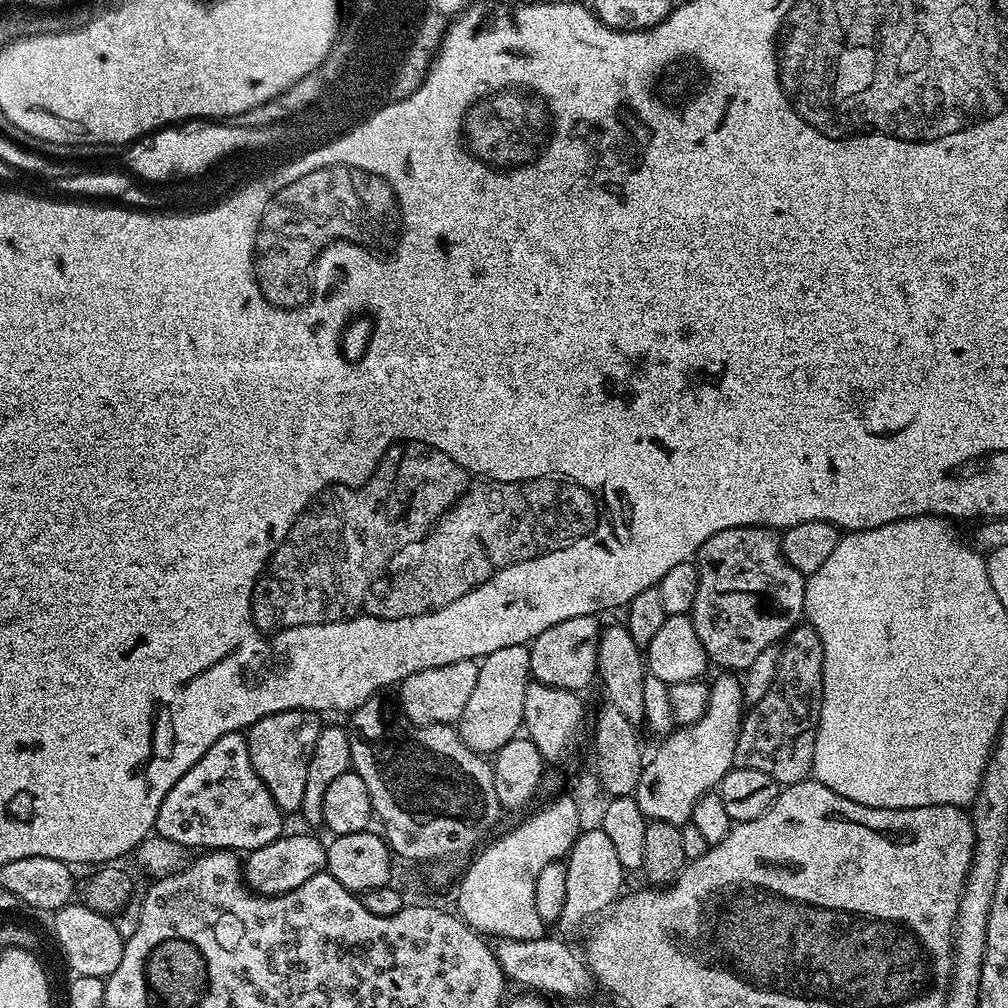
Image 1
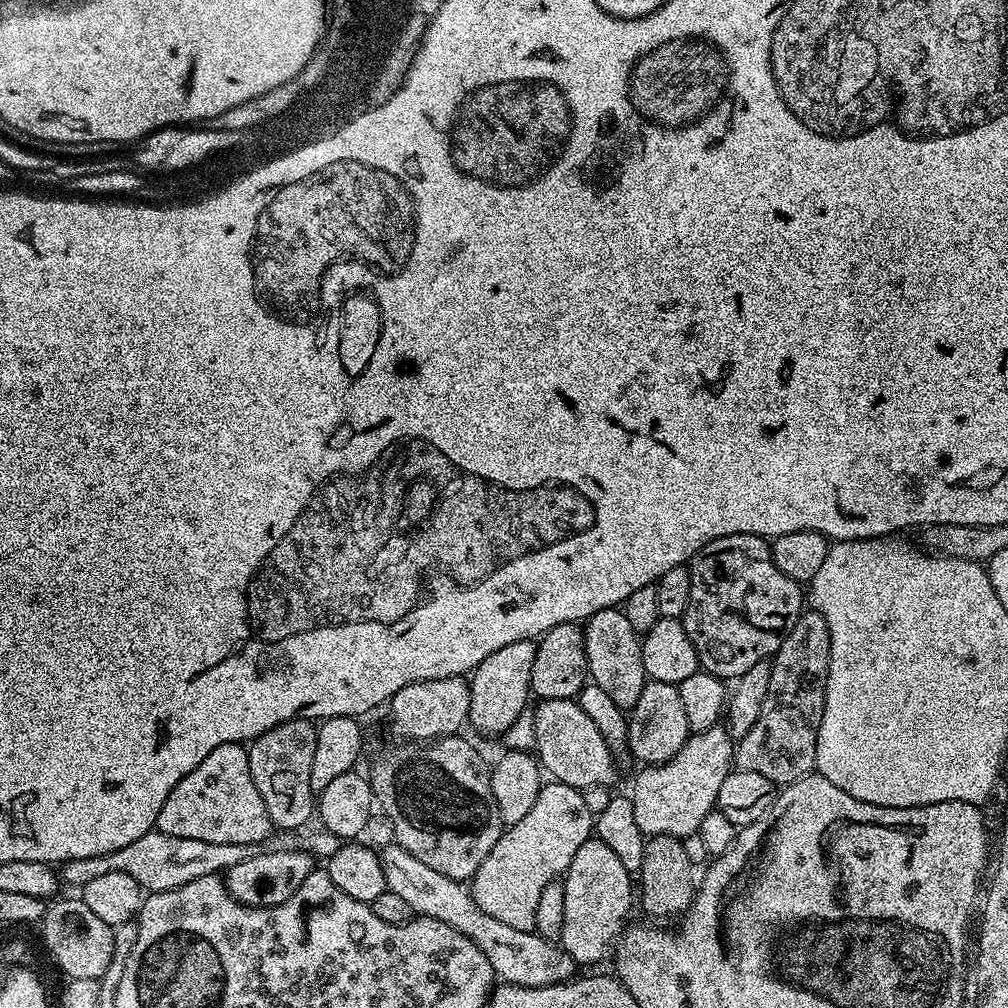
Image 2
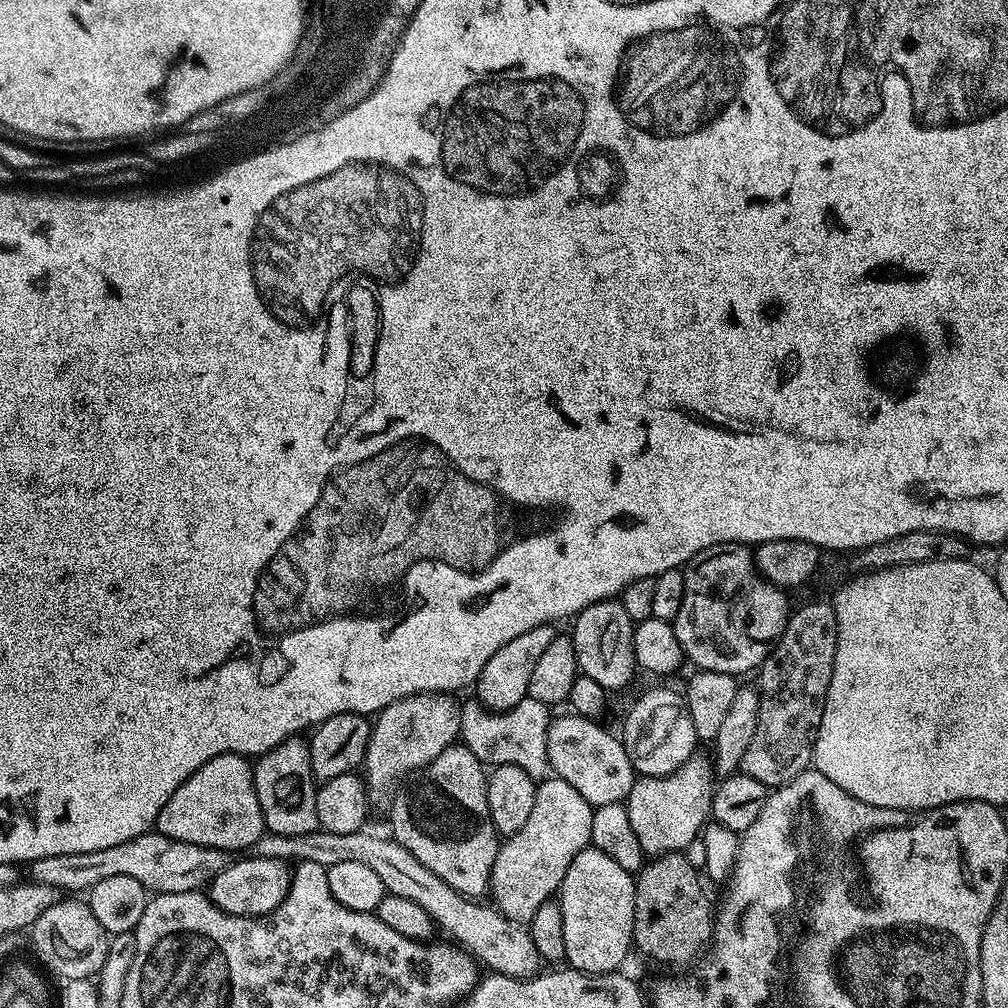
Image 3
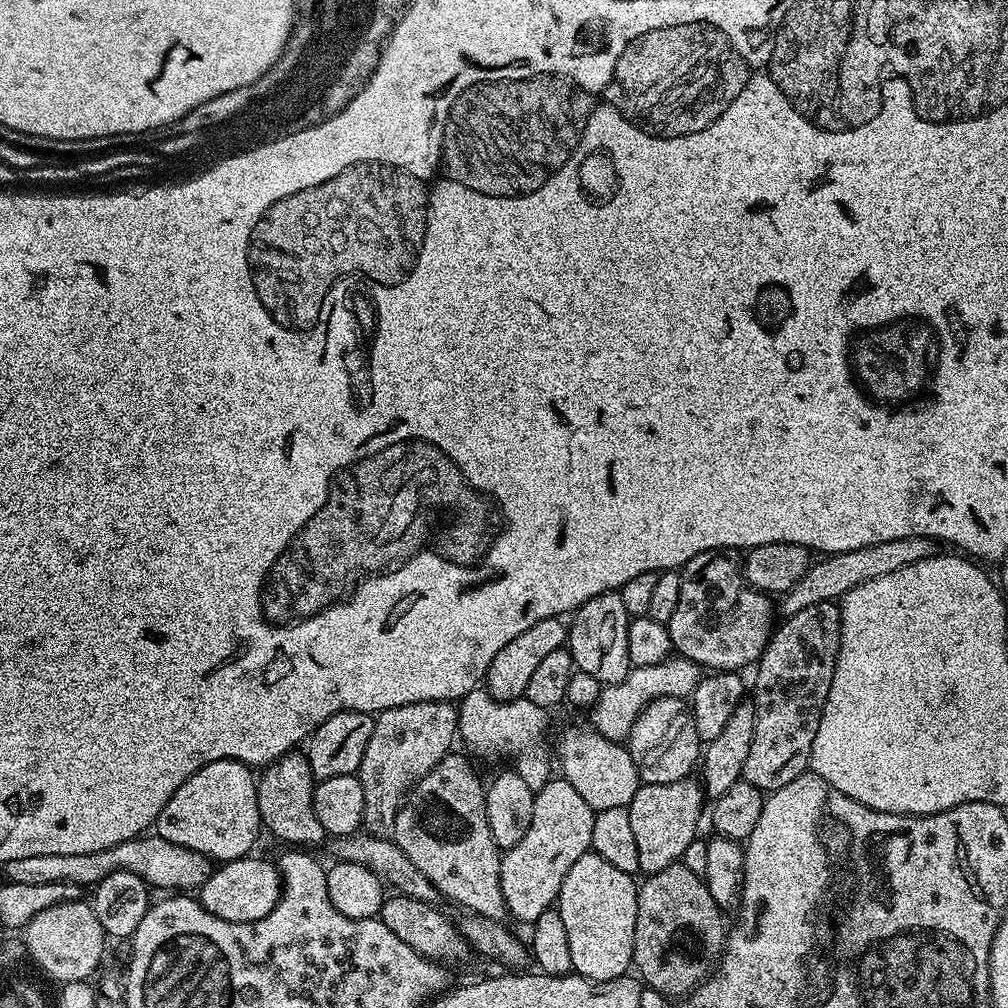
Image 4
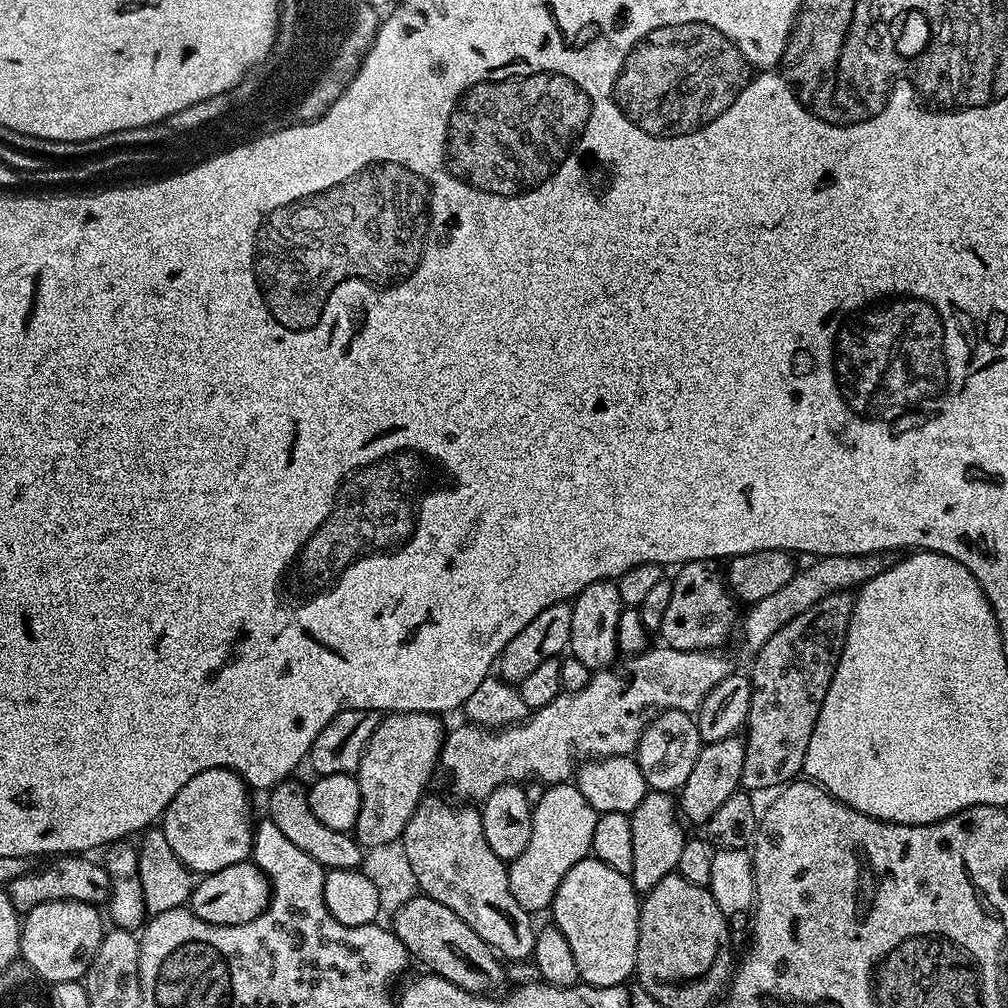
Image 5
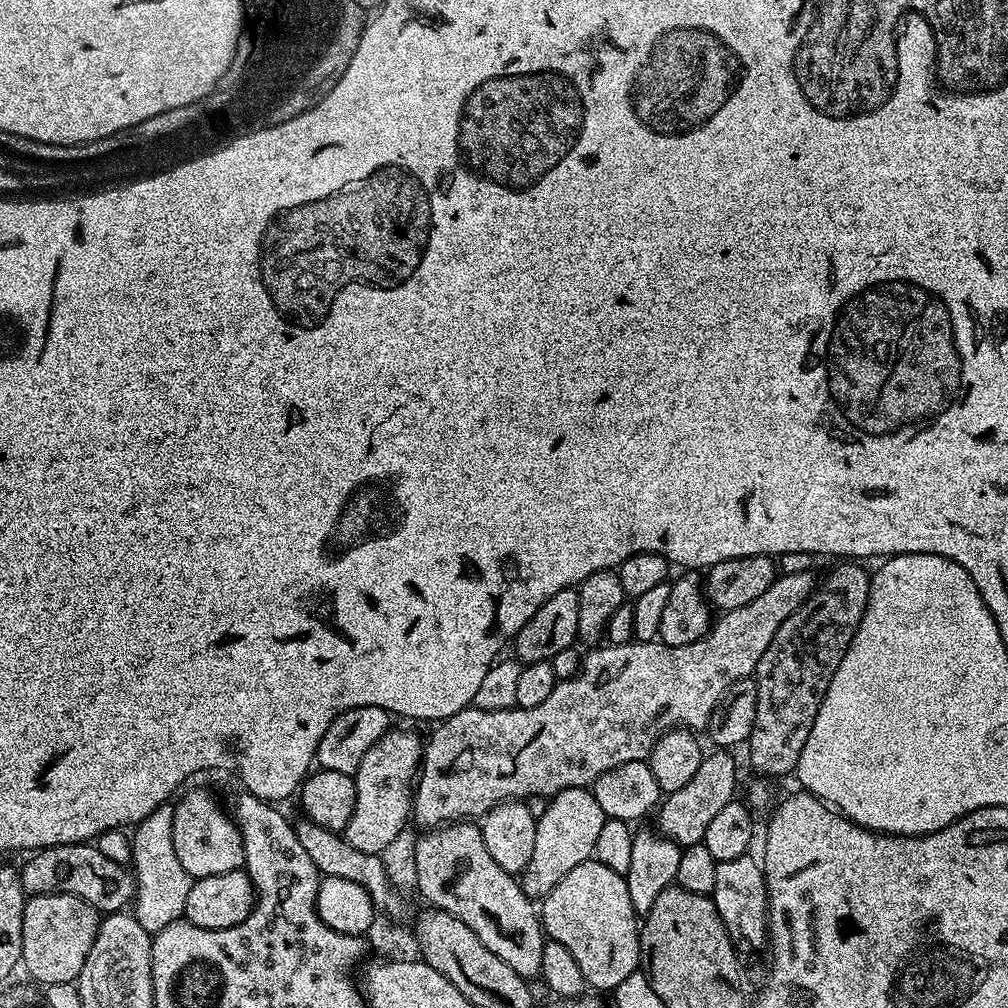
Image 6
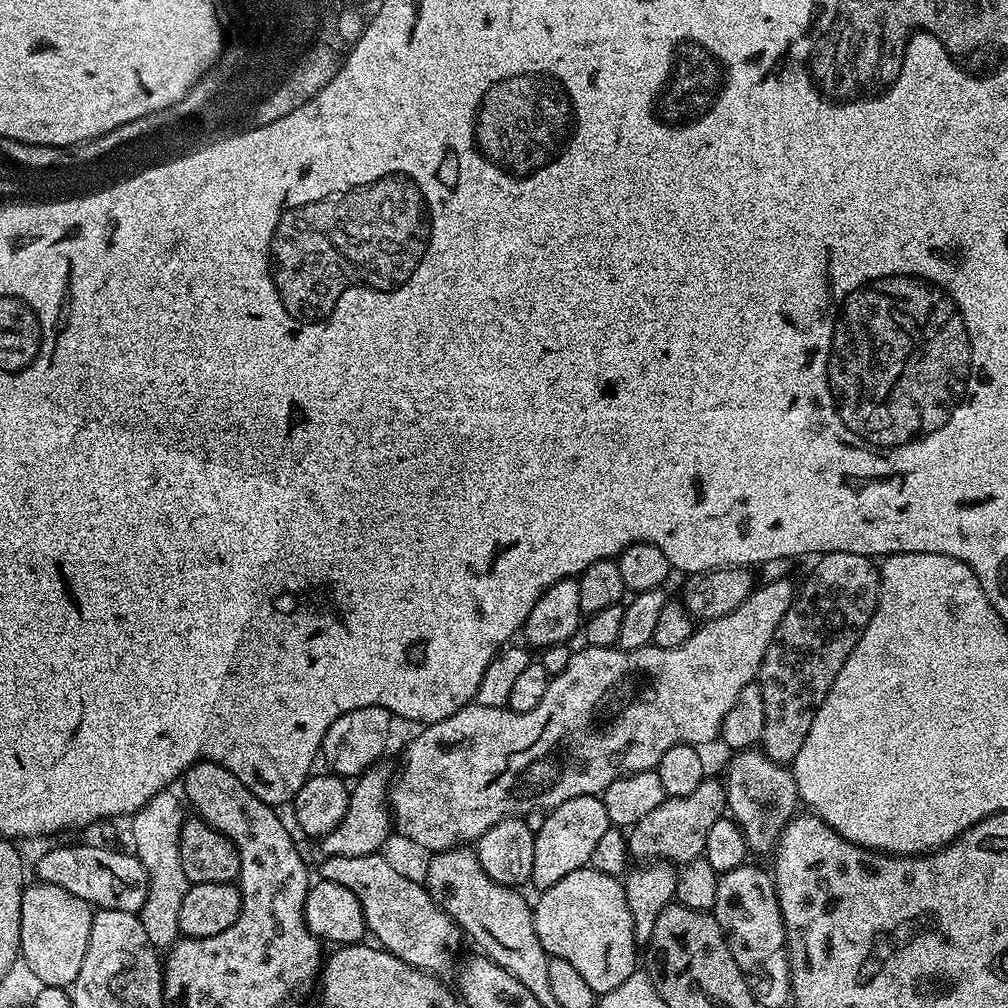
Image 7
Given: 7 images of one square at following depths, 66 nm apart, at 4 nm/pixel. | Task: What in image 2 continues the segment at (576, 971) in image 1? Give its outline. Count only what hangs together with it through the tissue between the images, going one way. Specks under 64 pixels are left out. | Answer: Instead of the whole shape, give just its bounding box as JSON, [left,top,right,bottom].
[379,842,576,988]

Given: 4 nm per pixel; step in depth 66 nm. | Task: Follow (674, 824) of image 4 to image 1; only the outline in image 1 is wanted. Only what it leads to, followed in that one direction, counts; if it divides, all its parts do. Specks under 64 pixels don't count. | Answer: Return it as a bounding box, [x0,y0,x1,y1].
[634,674,745,826]

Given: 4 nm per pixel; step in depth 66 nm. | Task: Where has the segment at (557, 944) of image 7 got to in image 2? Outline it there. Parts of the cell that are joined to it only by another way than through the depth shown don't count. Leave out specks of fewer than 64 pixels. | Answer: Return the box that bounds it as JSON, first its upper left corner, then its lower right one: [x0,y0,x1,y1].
[558,838,634,965]

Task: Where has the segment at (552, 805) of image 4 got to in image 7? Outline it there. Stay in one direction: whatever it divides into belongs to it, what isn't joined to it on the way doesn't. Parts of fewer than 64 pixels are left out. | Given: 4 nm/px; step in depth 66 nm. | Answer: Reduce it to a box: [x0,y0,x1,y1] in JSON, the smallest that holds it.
[531,796,608,890]

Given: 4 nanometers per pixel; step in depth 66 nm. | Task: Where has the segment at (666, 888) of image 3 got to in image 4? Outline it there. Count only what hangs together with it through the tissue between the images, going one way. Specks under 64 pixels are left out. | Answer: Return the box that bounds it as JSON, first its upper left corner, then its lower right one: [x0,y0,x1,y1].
[632,862,726,997]

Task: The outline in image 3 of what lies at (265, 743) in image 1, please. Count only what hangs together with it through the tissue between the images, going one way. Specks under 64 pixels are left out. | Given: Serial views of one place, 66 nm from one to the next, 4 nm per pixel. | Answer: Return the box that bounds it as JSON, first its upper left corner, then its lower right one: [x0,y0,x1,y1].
[252,735,320,834]

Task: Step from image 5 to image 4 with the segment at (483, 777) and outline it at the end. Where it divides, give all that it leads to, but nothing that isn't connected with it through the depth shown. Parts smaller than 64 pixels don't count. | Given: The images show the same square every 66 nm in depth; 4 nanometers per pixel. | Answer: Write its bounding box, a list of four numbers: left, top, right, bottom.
[590,658,701,741]

